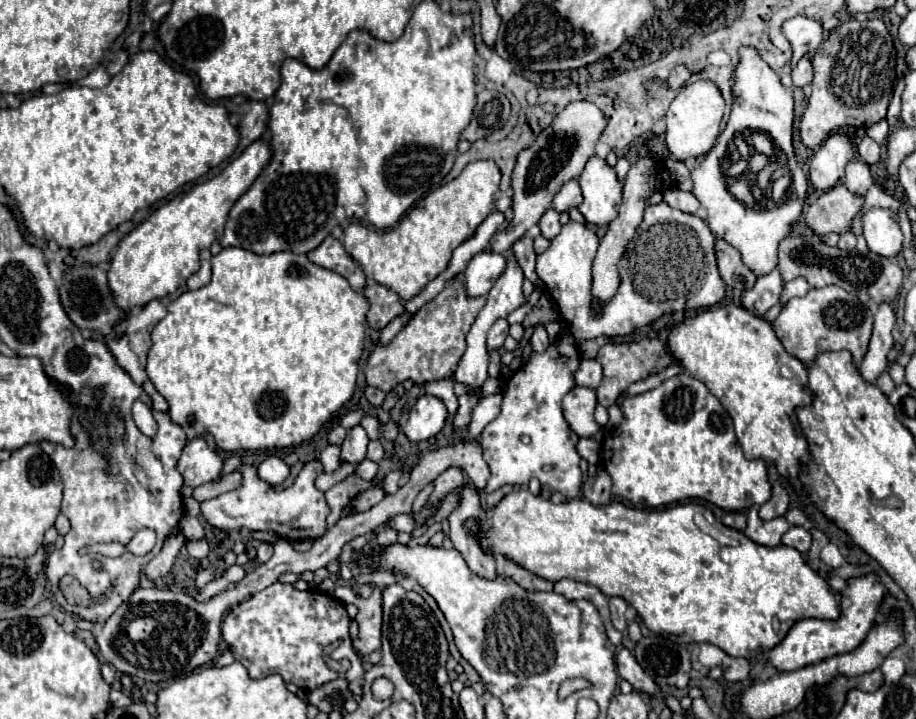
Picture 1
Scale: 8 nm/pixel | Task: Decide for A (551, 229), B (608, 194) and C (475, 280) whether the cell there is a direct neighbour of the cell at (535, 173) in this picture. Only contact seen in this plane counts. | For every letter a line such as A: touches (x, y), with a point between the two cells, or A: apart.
A: touches (541, 215)
B: touches (585, 165)
C: touches (497, 251)

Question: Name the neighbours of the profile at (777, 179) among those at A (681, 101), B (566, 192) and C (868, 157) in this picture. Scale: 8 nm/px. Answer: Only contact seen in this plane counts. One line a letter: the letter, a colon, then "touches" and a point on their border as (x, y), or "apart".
A: touches (711, 147)
B: apart
C: apart

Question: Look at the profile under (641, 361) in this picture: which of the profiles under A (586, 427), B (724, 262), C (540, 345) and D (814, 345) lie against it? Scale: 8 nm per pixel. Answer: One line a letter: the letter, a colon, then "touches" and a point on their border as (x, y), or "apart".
A: touches (596, 396)
B: apart
C: apart
D: apart

